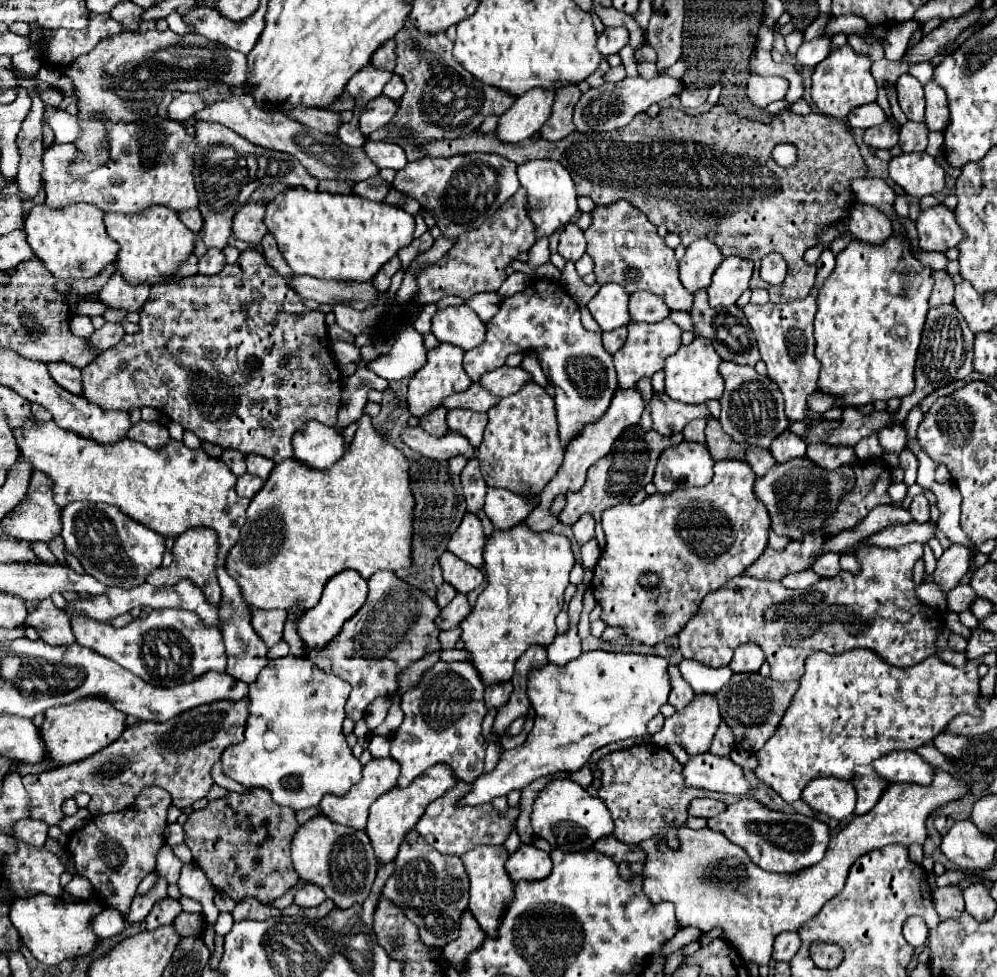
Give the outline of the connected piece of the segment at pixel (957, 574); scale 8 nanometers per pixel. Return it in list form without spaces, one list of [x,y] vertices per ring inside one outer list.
[[[951,545],[939,559],[937,559],[937,569],[933,573],[933,583],[939,585],[943,593],[951,591],[953,587],[959,585],[961,577],[969,569],[969,557],[971,549],[963,545]]]

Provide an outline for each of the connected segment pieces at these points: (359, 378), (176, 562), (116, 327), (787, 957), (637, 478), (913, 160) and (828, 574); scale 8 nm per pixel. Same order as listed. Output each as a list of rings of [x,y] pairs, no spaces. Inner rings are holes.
[[[363,345],[361,347],[361,359],[357,361],[357,371],[345,381],[343,385],[343,405],[339,411],[339,421],[337,427],[345,429],[351,423],[357,423],[357,413],[363,413],[365,407],[365,395],[371,389],[377,389],[385,395],[389,395],[389,383],[375,375],[367,365],[369,361],[377,359],[379,353],[373,345]]]
[[[189,529],[175,539],[173,563],[167,569],[165,567],[155,569],[147,577],[147,583],[155,585],[155,587],[163,587],[163,585],[177,585],[177,581],[181,581],[181,579],[191,579],[203,591],[205,599],[211,605],[217,605],[221,599],[221,587],[219,587],[217,575],[215,575],[215,559],[217,559],[217,535],[209,529]]]
[[[105,323],[99,331],[93,331],[93,335],[89,337],[89,347],[93,347],[95,351],[105,351],[113,347],[123,335],[125,331],[119,323]]]
[[[797,931],[781,933],[781,935],[775,939],[773,959],[775,959],[775,961],[791,961],[793,955],[799,951],[799,945],[801,945],[801,939],[799,939],[799,933],[797,933]]]
[[[627,429],[613,445],[611,453],[605,457],[605,459],[599,459],[589,471],[587,471],[587,481],[583,485],[583,489],[579,493],[569,493],[567,495],[567,505],[565,505],[565,511],[561,511],[559,515],[559,521],[563,525],[573,525],[577,523],[577,519],[581,519],[581,515],[589,513],[593,515],[595,519],[595,533],[597,533],[597,541],[599,541],[599,547],[603,549],[605,545],[605,535],[603,535],[603,529],[601,529],[601,513],[609,507],[615,507],[619,503],[625,503],[625,501],[631,501],[631,497],[643,489],[647,483],[651,483],[653,479],[653,471],[655,471],[655,463],[659,459],[659,455],[671,447],[671,445],[677,445],[683,441],[683,435],[677,433],[677,435],[671,435],[671,437],[663,437],[661,433],[657,431],[649,431],[649,433],[643,433],[643,431],[635,431],[633,429]],[[609,487],[619,487],[617,493],[609,493]]]
[[[901,153],[889,163],[889,177],[911,197],[925,197],[943,191],[945,171],[927,153]]]
[[[826,553],[822,555],[813,565],[812,569],[822,578],[831,578],[837,575],[840,568],[840,554]]]

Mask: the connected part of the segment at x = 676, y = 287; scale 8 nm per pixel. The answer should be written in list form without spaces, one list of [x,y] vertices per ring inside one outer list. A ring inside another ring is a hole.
[[[617,201],[611,207],[597,207],[593,213],[593,223],[591,227],[585,231],[585,239],[587,239],[587,253],[593,257],[595,261],[595,277],[599,285],[605,283],[619,283],[627,289],[627,293],[635,293],[635,291],[651,291],[655,295],[659,295],[667,307],[671,311],[685,311],[689,313],[689,307],[693,307],[693,295],[681,287],[679,281],[679,261],[673,255],[673,249],[669,249],[665,245],[665,241],[657,235],[657,227],[635,207],[631,207],[631,203],[625,201]]]

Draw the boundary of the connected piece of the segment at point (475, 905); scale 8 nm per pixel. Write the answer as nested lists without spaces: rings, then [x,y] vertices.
[[[483,845],[483,847],[475,847],[473,851],[465,853],[461,859],[463,859],[465,869],[469,873],[469,879],[471,879],[469,911],[473,913],[473,917],[477,919],[479,927],[483,929],[483,933],[487,937],[497,937],[501,917],[503,917],[505,909],[509,907],[509,903],[513,901],[513,887],[515,887],[513,881],[509,879],[507,871],[505,871],[507,851],[505,851],[503,845],[497,845],[497,847]]]

